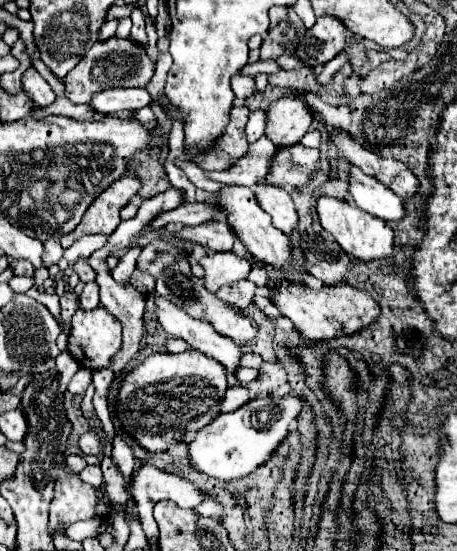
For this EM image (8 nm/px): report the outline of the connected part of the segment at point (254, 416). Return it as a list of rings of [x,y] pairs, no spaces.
[[[267,394],[259,396],[235,412],[219,414],[209,426],[197,432],[197,436],[189,442],[187,454],[197,470],[213,478],[221,478],[221,480],[243,478],[255,472],[267,460],[271,460],[275,450],[287,438],[289,426],[297,422],[301,408],[303,408],[303,400],[293,394],[285,394],[283,398],[267,396]]]

